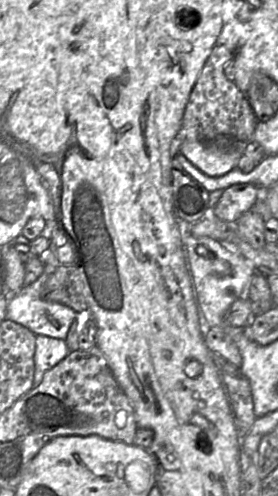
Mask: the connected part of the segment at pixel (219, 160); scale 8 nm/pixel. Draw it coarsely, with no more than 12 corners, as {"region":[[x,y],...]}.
{"region":[[183,141],[180,153],[204,174],[237,168],[243,143]]}

